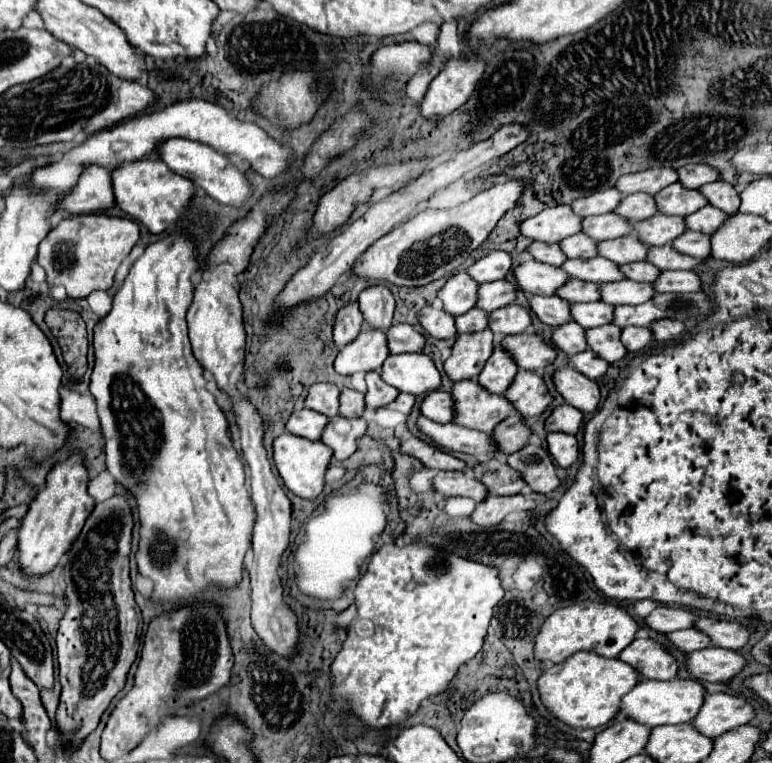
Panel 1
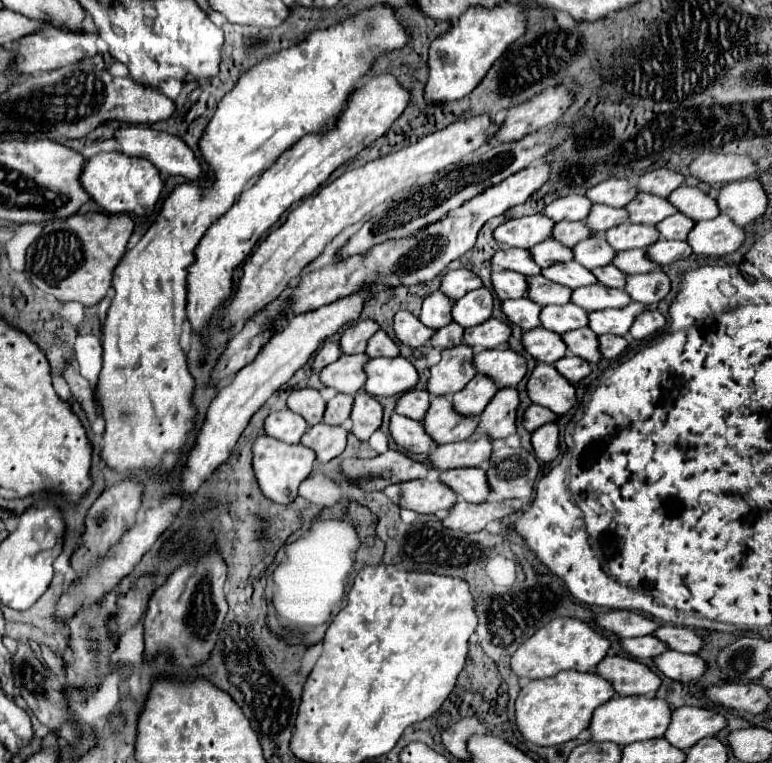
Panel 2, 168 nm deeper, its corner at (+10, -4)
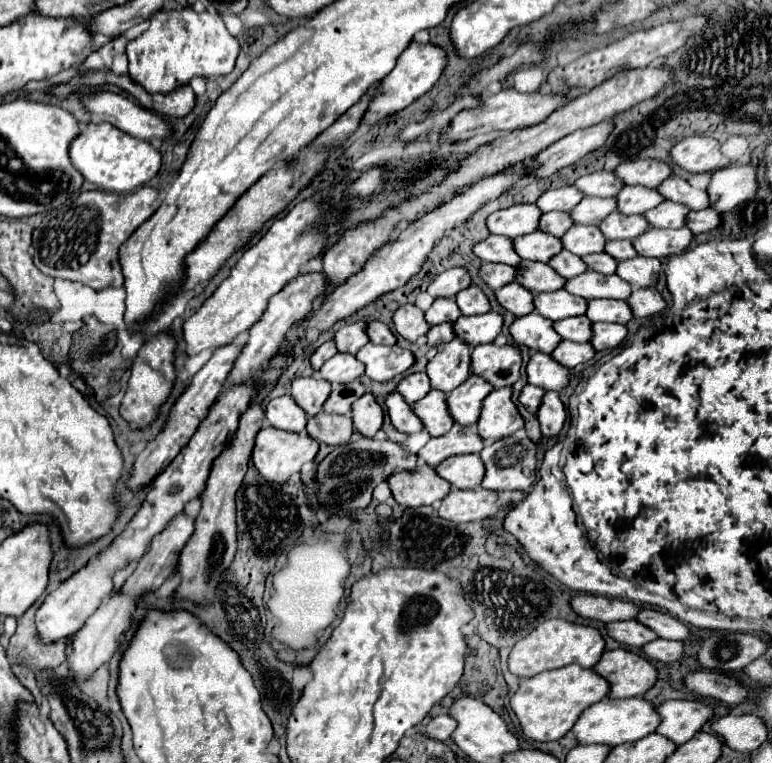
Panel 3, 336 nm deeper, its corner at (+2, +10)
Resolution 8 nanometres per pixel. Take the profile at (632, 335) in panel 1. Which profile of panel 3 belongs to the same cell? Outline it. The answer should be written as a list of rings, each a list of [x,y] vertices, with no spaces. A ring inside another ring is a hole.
[[[597,322],[593,324],[593,336],[591,336],[591,346],[599,350],[609,350],[615,348],[623,338],[627,336],[627,328],[623,324],[607,324],[607,322]]]

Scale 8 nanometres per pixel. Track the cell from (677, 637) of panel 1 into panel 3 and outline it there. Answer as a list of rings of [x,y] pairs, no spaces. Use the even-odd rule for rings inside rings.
[[[627,620],[627,622],[609,622],[605,624],[607,634],[617,640],[619,644],[627,644],[627,646],[637,646],[641,648],[643,644],[651,642],[653,638],[657,638],[655,632],[651,632],[649,628],[643,628],[637,620]]]

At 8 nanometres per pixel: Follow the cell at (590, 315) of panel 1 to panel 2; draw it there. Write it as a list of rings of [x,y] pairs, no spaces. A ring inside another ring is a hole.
[[[569,302],[563,306],[545,306],[541,310],[541,324],[547,330],[565,334],[569,330],[585,328],[589,324],[589,318],[587,318],[587,312],[581,310],[581,306]]]

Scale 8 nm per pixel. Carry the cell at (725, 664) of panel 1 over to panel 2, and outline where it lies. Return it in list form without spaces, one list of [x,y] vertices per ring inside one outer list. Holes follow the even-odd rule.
[[[667,650],[665,654],[661,654],[655,660],[655,664],[665,676],[669,676],[671,680],[677,680],[677,682],[699,680],[707,670],[707,664],[701,656],[681,654],[681,652],[675,652],[675,650]]]

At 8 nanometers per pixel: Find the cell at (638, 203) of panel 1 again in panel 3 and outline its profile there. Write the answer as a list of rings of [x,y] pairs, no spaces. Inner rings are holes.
[[[583,198],[571,212],[571,220],[575,224],[599,224],[603,218],[607,218],[611,212],[617,210],[615,198]]]

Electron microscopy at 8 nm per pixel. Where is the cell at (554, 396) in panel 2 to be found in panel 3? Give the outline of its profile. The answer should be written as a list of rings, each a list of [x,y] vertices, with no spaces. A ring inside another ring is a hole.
[[[535,352],[531,356],[525,372],[527,372],[527,382],[543,390],[559,392],[569,384],[569,370],[543,352]]]

